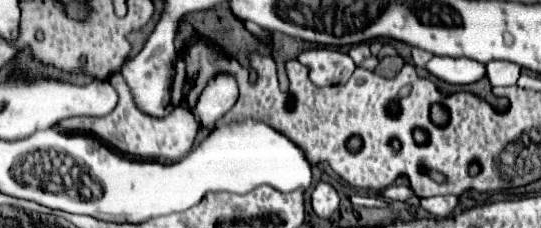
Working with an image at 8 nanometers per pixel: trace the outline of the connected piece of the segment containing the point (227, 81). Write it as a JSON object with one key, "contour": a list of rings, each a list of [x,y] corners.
{"contour":[[[229,74],[215,76],[199,96],[199,102],[193,110],[195,120],[201,126],[213,126],[221,116],[225,116],[233,108],[233,104],[237,102],[237,96],[239,96],[239,90],[233,76]]]}

